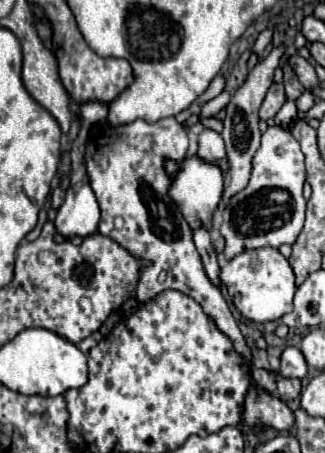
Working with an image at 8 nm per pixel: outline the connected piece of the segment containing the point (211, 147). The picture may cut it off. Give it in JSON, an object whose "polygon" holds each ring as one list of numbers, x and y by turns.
{"polygon":[[205,129,201,135,199,135,199,143,197,143,197,157,211,163,211,161,217,161,217,159,223,159,225,157,225,145,223,145,223,139,219,133,211,131,211,129]]}

